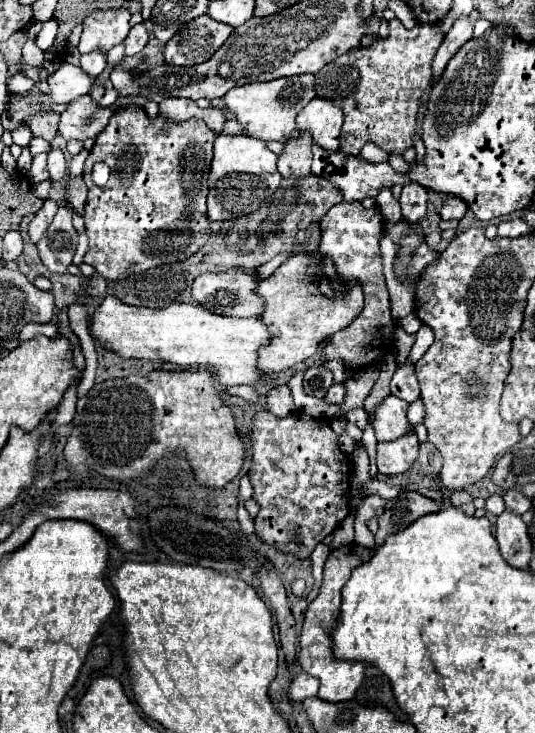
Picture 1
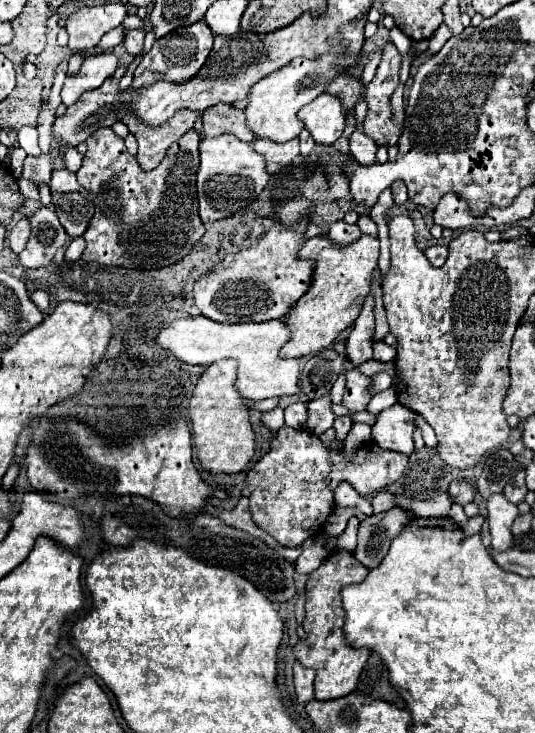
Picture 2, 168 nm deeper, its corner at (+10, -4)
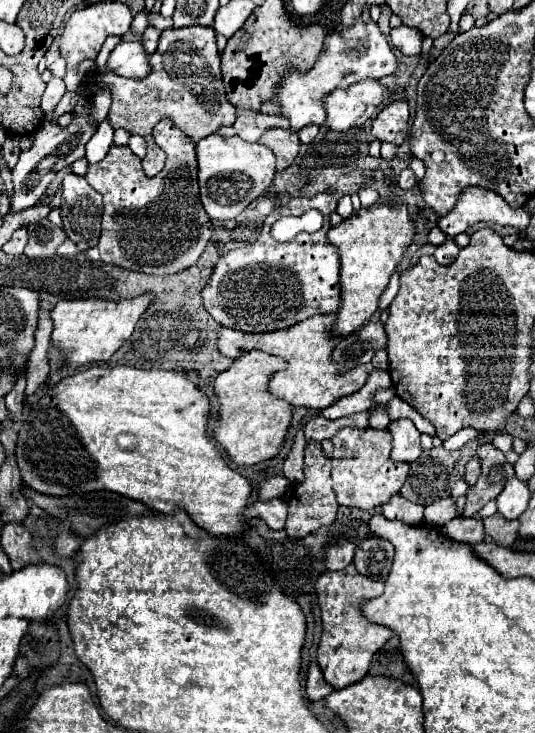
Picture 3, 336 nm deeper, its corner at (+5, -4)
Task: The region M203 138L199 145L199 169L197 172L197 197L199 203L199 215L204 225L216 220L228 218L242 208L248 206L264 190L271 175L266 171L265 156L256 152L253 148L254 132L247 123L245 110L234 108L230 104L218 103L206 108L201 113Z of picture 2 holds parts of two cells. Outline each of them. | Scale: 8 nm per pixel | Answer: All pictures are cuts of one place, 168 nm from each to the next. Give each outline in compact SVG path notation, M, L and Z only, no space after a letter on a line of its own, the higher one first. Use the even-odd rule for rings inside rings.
M218 103L206 108L201 113L203 137L220 136L220 134L233 134L242 142L253 143L254 132L247 123L245 110L234 108L230 104Z
M220 134L220 136L203 137L199 145L199 169L197 172L197 197L199 215L204 225L216 220L228 218L242 208L248 206L264 190L271 175L266 171L265 156L256 152L253 145L242 142L233 134Z

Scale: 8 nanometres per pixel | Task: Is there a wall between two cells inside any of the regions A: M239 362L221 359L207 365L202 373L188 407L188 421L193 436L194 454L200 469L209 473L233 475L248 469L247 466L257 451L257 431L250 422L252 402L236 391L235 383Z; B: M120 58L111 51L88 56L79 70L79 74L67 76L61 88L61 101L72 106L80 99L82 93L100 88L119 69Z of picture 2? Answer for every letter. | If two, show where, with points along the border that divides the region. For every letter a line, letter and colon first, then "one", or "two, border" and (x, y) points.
A: one
B: one

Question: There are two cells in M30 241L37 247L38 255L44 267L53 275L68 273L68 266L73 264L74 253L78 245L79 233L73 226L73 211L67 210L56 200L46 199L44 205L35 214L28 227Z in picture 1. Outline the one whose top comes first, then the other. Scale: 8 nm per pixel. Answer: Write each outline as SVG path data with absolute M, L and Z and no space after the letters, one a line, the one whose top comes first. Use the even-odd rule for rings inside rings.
M44 200L44 205L35 214L28 227L28 235L34 245L42 239L42 235L45 235L46 230L48 230L48 227L52 223L54 215L58 213L60 207L61 204L56 200Z
M61 206L58 213L54 215L45 235L42 235L42 239L35 244L43 266L52 272L53 275L68 273L68 266L73 264L74 253L76 253L78 236L79 233L73 226L73 211Z

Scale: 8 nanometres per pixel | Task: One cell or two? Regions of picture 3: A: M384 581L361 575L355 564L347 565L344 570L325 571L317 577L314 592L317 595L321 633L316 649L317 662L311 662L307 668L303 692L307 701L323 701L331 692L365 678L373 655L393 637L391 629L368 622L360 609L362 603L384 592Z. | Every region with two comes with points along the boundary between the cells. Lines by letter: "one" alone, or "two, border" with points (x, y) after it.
A: two, border (317, 662), (323, 679), (334, 690)

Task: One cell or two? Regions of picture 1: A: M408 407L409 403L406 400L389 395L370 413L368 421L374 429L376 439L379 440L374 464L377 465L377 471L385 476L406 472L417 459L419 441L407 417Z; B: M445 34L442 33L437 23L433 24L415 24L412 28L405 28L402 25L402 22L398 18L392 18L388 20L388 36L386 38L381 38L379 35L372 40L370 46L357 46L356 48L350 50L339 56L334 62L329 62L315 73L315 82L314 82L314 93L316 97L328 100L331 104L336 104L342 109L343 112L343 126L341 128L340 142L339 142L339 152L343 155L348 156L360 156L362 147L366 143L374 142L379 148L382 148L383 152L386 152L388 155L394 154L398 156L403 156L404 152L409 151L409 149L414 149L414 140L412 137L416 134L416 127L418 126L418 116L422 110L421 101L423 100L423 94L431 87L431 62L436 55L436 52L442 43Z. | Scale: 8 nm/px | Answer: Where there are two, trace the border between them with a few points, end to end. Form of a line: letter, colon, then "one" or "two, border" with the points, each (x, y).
A: two, border (412, 429), (408, 429), (396, 439), (378, 441)
B: one

